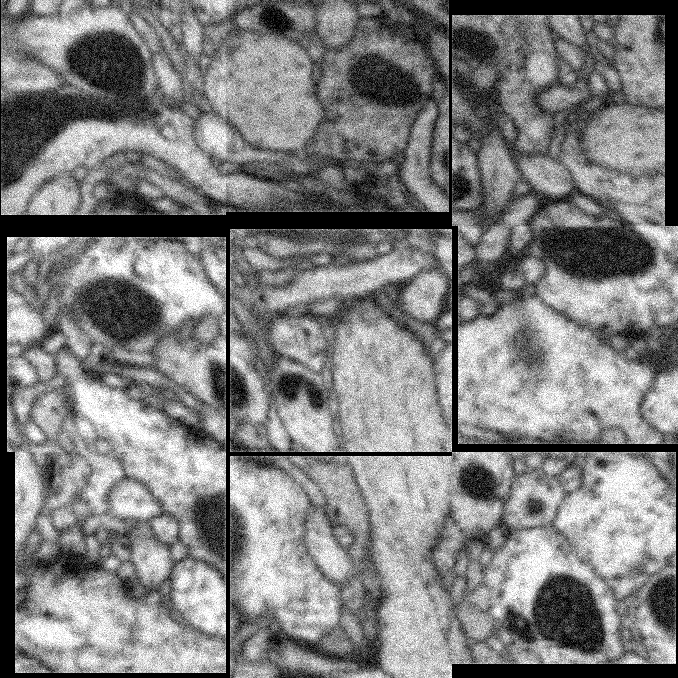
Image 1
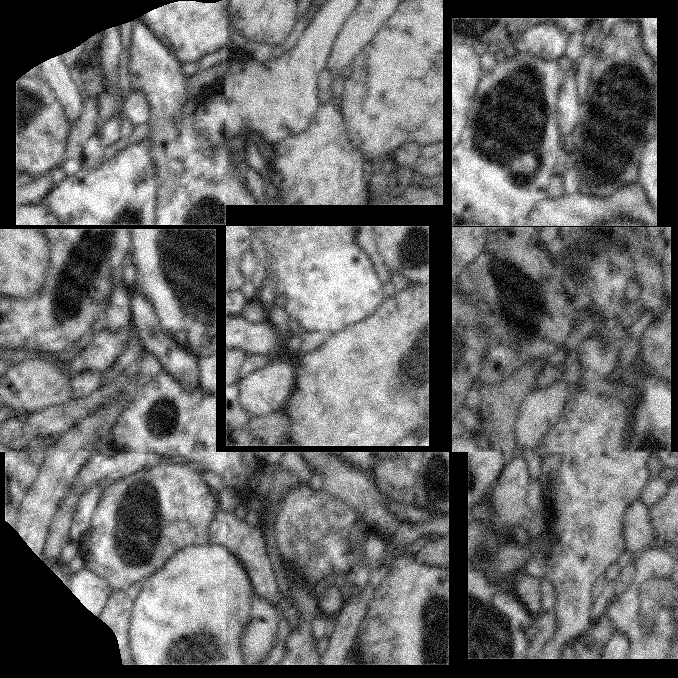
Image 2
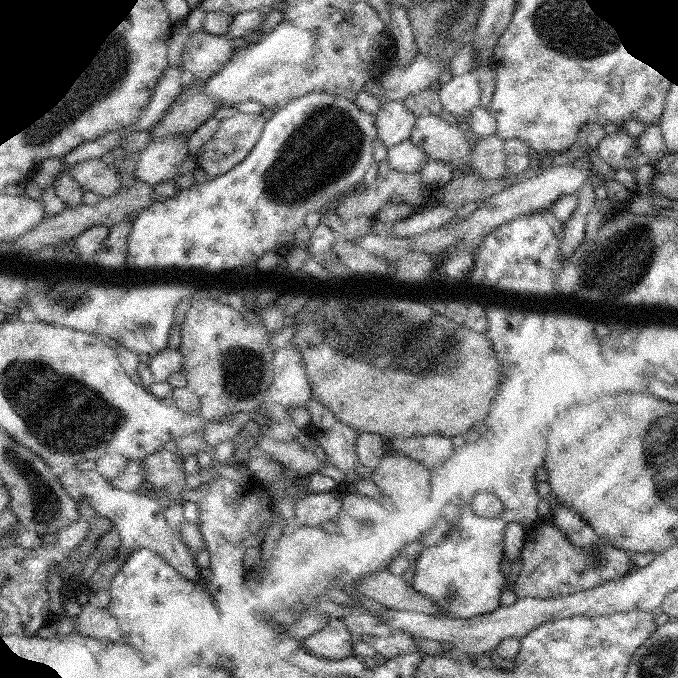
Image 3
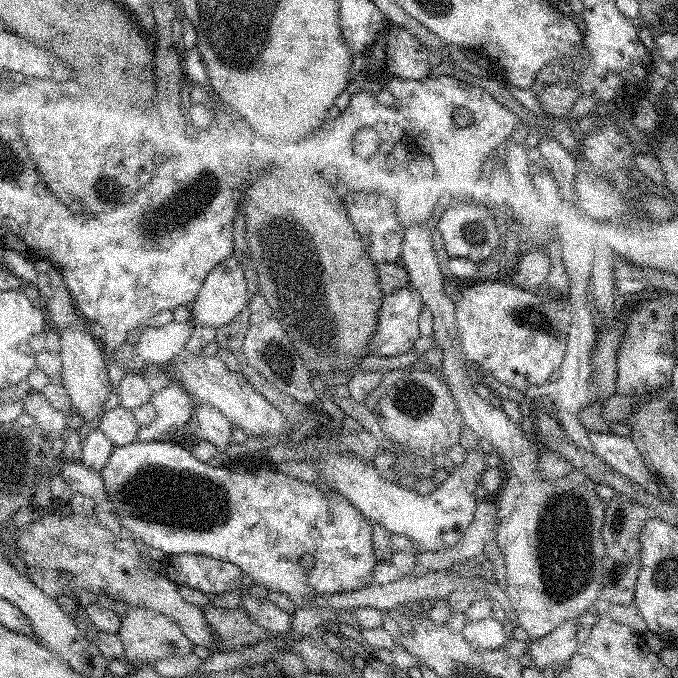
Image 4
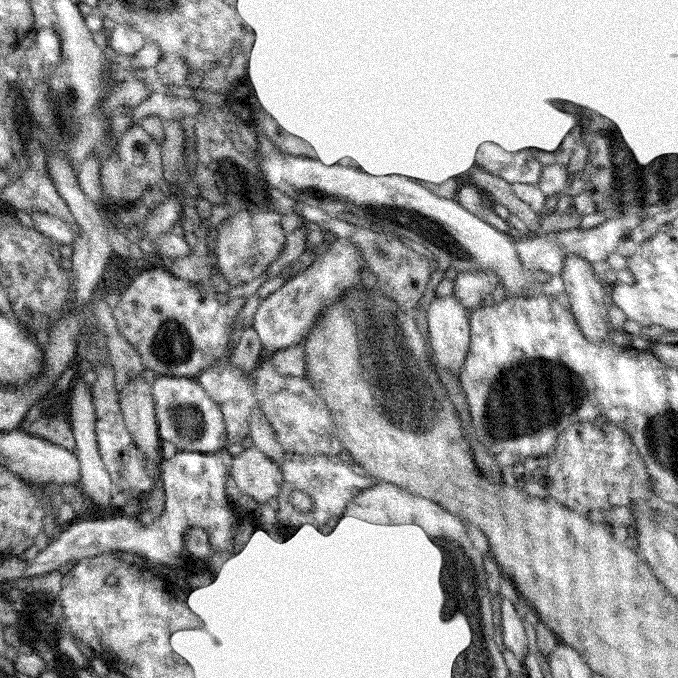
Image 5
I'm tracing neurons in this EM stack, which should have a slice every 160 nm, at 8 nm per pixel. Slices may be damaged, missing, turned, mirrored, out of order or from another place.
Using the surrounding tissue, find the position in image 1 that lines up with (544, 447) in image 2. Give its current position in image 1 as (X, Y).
(274, 498)

